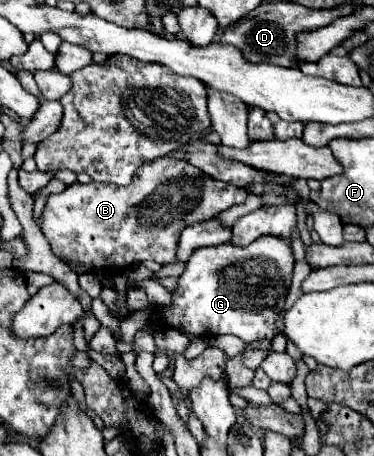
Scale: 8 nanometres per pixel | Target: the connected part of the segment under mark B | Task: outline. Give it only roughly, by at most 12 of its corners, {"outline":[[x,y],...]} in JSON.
{"outline":[[186,161],[50,195],[38,227],[90,271],[176,259],[182,229],[244,203]]}

